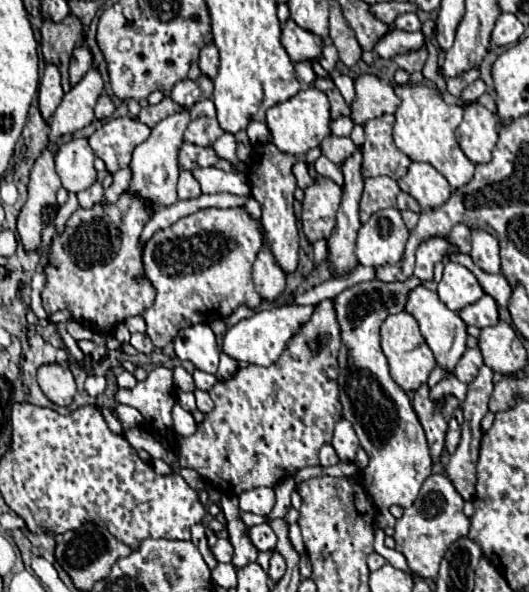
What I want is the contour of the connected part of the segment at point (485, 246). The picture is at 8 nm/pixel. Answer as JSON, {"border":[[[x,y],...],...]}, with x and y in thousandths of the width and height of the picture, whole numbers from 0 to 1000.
{"border":[[[894,387],[890,394],[890,438],[902,451],[909,451],[917,461],[943,461],[943,410],[936,400],[928,400],[913,387]]]}

